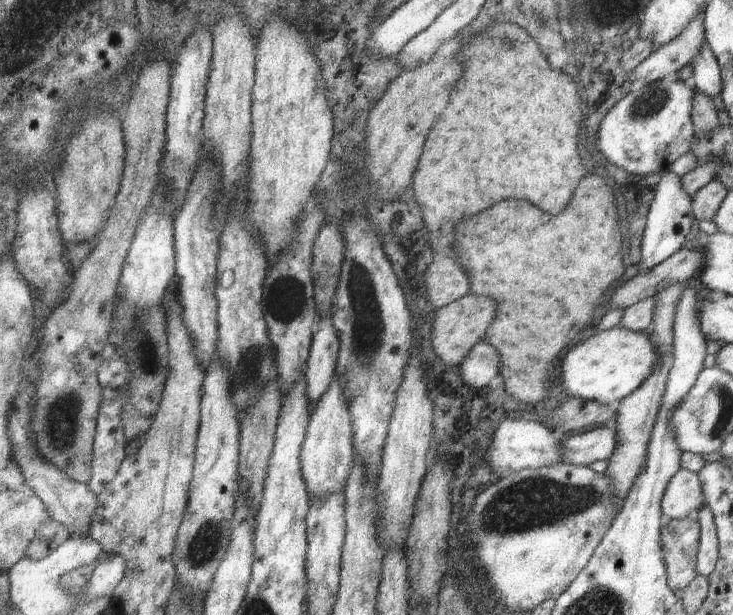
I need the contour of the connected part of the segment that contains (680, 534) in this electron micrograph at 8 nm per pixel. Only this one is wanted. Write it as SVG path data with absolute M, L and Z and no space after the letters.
M693 517L668 519L661 529L662 556L671 590L684 589L695 578L699 525Z

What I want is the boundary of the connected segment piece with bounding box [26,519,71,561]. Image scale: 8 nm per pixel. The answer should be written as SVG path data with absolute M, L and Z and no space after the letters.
M49 519L47 522L44 522L36 537L32 540L26 556L34 561L43 560L69 538L71 538L70 532L65 525Z

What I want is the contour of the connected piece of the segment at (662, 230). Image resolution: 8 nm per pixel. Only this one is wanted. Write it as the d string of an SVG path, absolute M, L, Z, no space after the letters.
M667 170L659 173L659 182L655 188L652 202L648 206L646 223L639 247L638 268L641 270L650 271L654 269L668 256L681 249L681 244L683 244L683 240L691 228L694 216L692 215L690 197L681 190L679 179L680 177L676 177Z

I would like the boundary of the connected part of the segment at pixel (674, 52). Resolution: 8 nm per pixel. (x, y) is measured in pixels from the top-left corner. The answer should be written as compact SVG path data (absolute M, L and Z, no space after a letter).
M701 12L686 24L679 36L672 38L672 41L667 44L661 45L657 50L651 52L651 56L640 62L628 74L628 79L631 82L645 80L647 84L651 84L669 74L675 74L685 64L691 63L703 39L703 15Z

